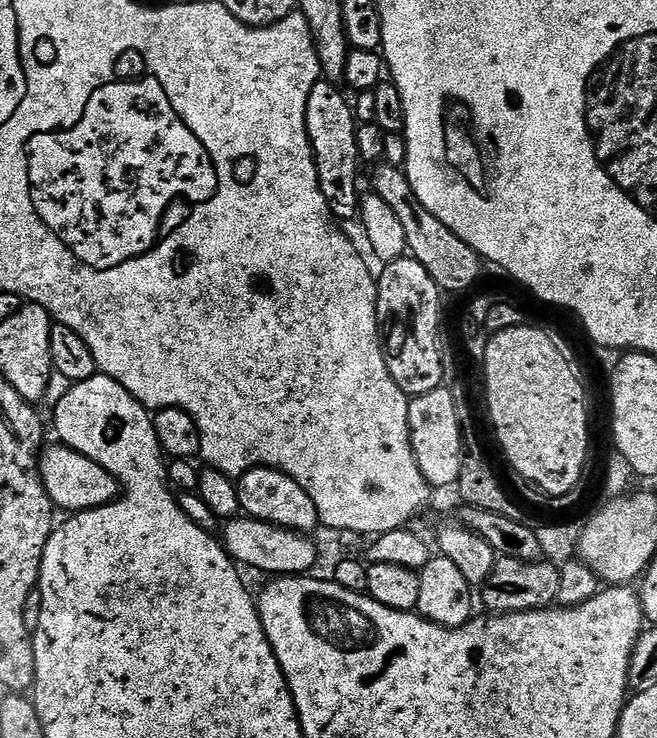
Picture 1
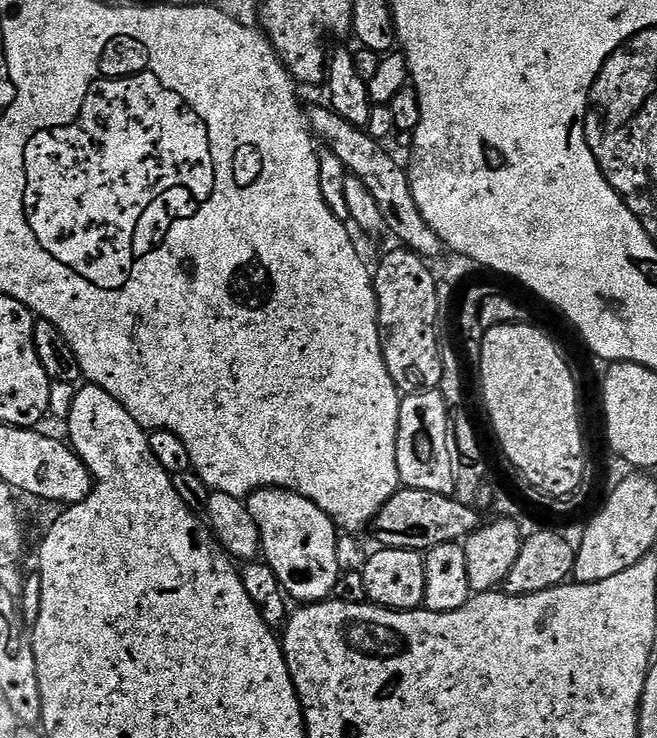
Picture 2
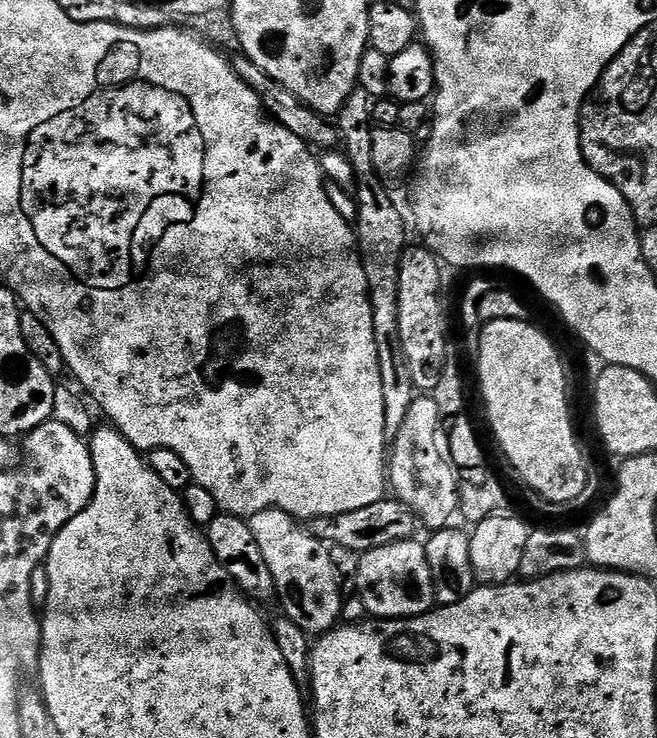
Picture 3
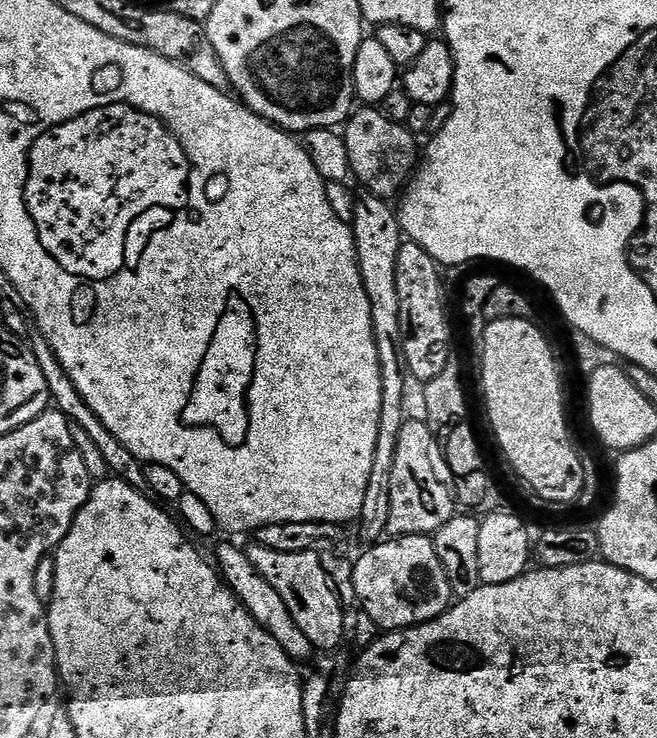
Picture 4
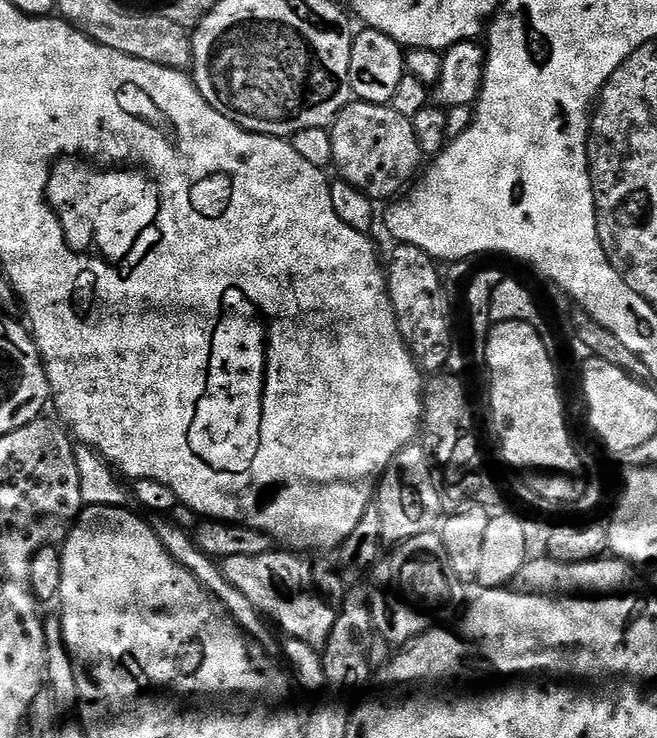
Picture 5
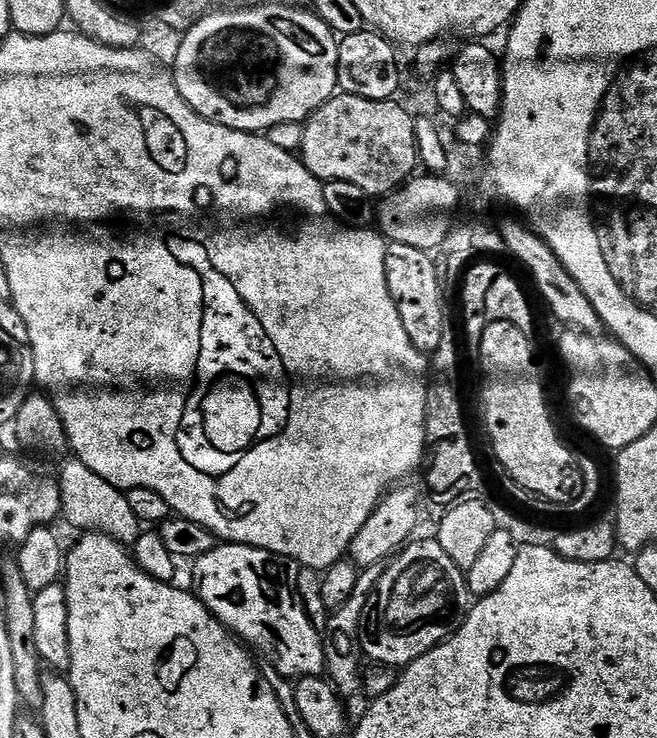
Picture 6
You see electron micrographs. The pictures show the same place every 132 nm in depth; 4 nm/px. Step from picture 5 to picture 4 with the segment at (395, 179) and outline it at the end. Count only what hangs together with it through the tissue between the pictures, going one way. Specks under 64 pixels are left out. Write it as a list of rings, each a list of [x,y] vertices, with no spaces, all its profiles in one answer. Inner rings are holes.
[[[364,106],[353,111],[342,128],[346,154],[352,167],[352,176],[360,179],[360,188],[376,196],[399,197],[418,164],[417,137],[404,124],[390,122],[380,113],[379,107]]]

